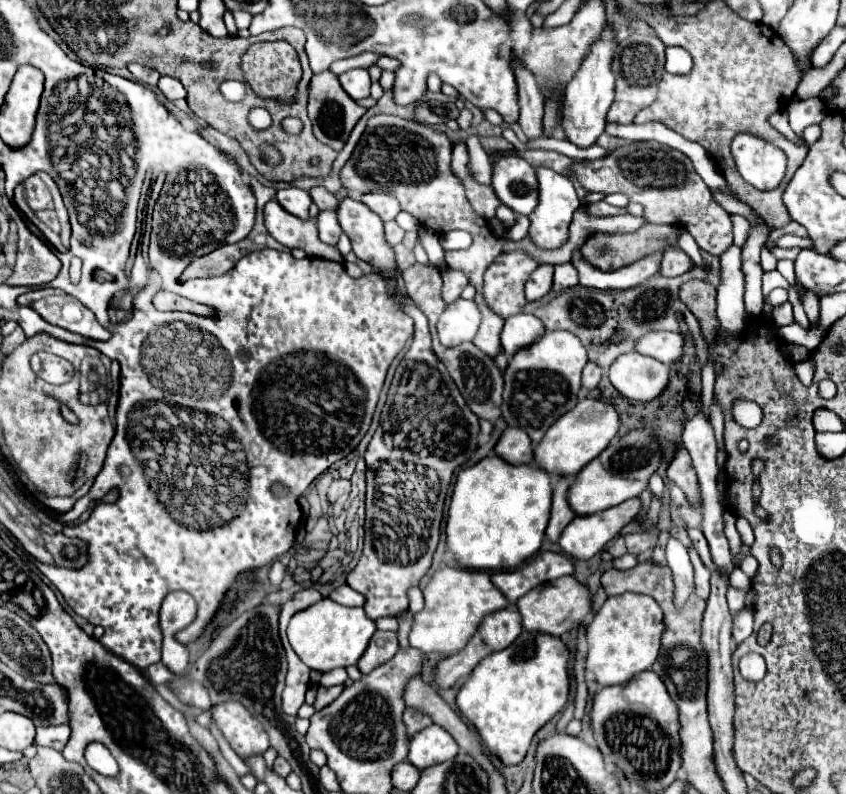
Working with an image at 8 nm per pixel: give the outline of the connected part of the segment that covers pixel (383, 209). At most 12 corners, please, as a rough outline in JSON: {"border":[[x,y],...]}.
{"border":[[385,192],[361,196],[383,222],[395,220],[399,202]]}

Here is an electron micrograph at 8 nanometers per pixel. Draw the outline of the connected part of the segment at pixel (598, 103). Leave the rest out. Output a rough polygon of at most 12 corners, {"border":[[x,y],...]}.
{"border":[[607,22],[567,84],[561,126],[591,146],[605,130],[615,76]]}

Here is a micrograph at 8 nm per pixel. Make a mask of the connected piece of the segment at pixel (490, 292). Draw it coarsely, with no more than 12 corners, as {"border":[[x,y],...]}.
{"border":[[501,254],[484,276],[483,296],[501,318],[521,312],[531,256]]}

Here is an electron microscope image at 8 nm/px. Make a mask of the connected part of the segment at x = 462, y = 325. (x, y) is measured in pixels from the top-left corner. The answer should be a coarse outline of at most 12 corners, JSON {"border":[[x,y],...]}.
{"border":[[457,298],[437,322],[443,346],[473,340],[481,312]]}

